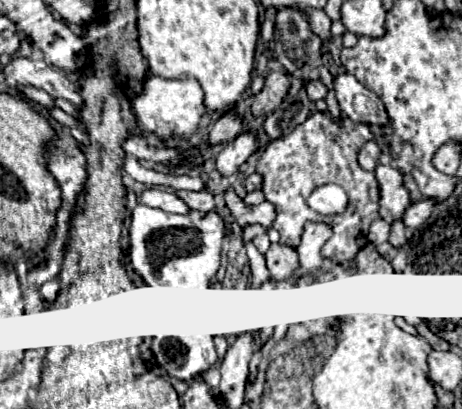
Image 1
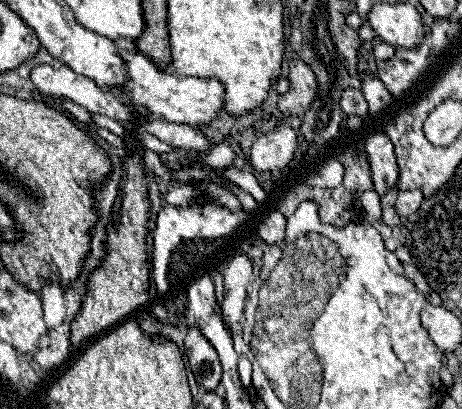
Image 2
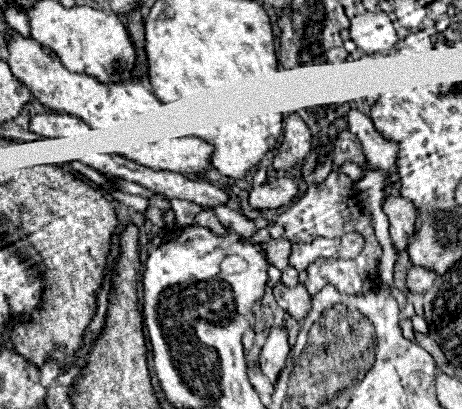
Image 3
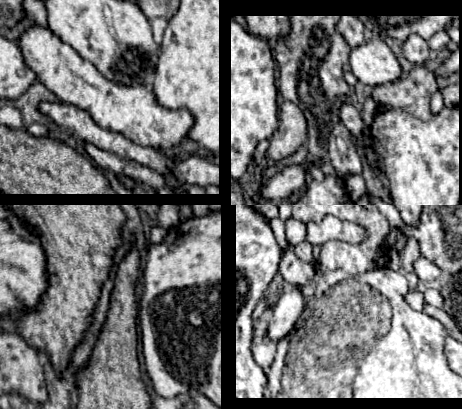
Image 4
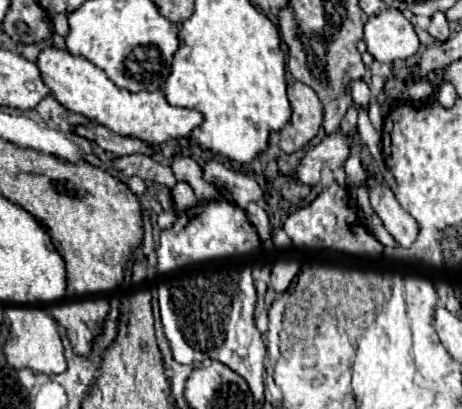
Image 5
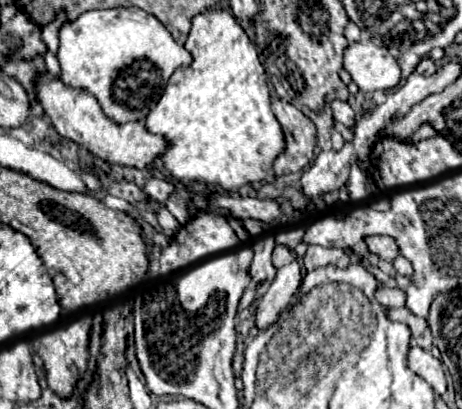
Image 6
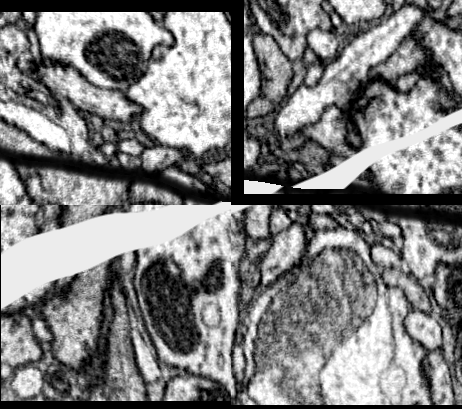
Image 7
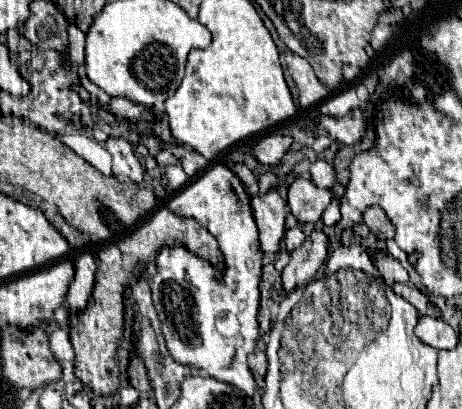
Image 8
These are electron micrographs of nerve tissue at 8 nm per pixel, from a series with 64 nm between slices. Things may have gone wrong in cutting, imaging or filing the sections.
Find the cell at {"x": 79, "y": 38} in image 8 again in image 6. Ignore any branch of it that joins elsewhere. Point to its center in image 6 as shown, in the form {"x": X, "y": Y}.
{"x": 51, "y": 35}

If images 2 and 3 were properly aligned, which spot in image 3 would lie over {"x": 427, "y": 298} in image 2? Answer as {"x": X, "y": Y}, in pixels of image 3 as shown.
{"x": 446, "y": 372}

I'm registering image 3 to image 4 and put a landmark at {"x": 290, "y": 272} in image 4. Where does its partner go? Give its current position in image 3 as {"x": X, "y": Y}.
{"x": 279, "y": 294}

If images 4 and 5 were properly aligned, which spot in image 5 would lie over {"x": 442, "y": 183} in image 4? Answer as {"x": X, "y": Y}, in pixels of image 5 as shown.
{"x": 450, "y": 180}

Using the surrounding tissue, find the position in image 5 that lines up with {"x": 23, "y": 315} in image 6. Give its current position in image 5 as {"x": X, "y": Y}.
{"x": 36, "y": 291}

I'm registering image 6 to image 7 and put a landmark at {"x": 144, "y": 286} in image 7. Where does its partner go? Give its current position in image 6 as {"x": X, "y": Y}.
{"x": 146, "y": 313}

